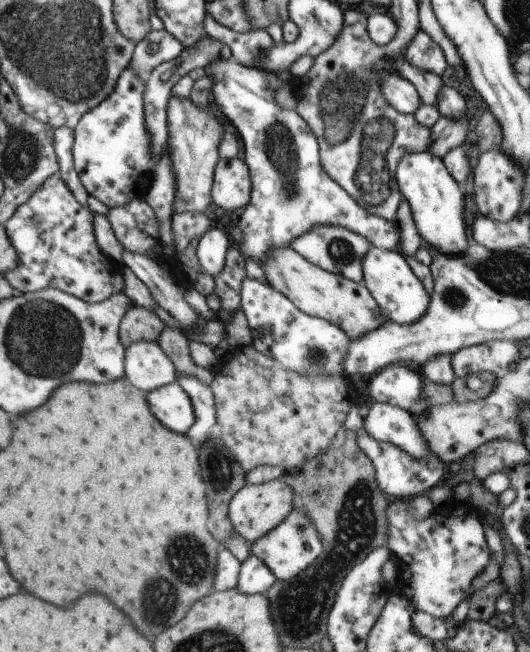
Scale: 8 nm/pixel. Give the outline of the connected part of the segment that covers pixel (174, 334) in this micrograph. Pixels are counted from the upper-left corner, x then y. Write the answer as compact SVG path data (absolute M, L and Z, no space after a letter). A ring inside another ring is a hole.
M165 325L157 343L163 347L164 352L174 361L177 376L180 376L180 374L194 376L194 378L200 380L202 384L210 385L213 378L213 371L200 368L200 366L192 361L192 357L190 357L189 340L180 330Z

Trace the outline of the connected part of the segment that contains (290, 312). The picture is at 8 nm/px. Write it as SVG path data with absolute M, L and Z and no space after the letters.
M247 276L242 280L241 308L252 333L251 345L264 356L274 358L284 370L310 376L345 375L342 358L346 356L351 340L336 324L302 312L274 287Z

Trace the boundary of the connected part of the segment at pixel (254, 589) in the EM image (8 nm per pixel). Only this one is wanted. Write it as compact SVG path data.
M249 553L248 558L241 563L236 590L246 596L256 596L256 594L266 596L276 581L277 578L264 561Z

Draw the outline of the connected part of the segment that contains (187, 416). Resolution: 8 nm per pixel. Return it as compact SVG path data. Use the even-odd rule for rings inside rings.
M167 384L148 392L146 396L152 404L152 412L156 412L156 416L168 424L168 428L180 434L190 430L195 421L194 409L190 397L180 384Z

